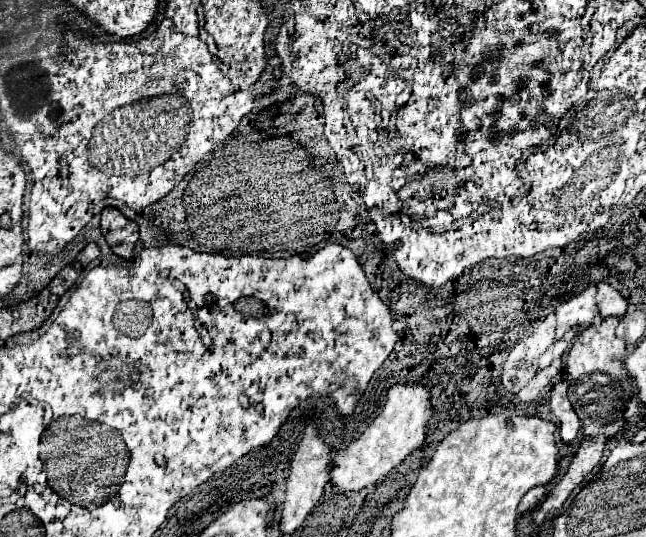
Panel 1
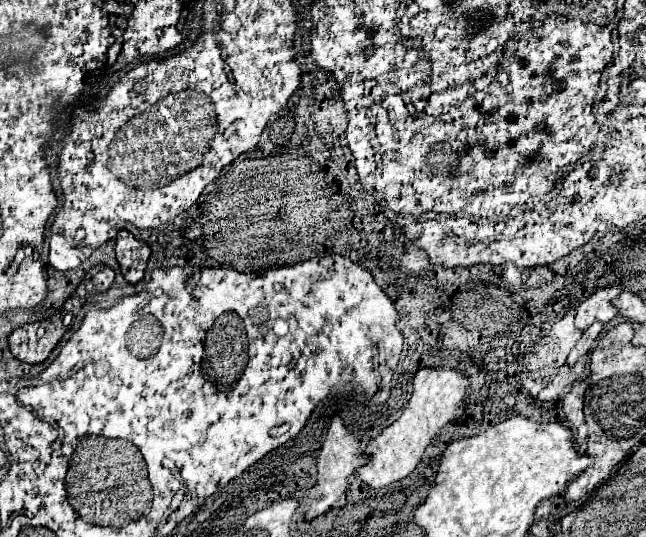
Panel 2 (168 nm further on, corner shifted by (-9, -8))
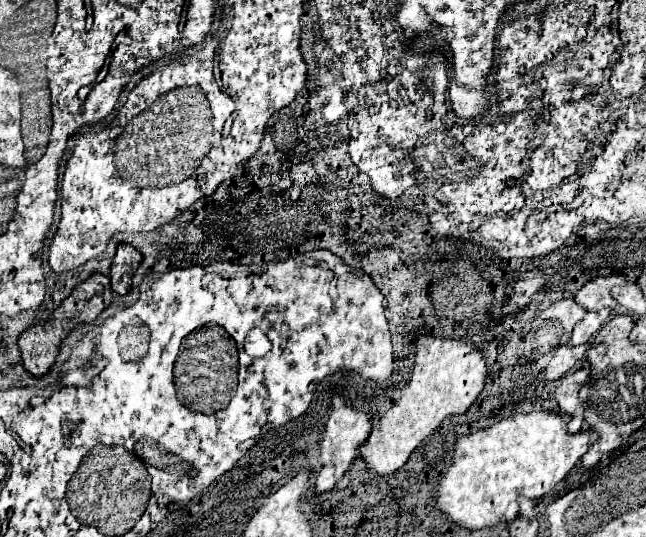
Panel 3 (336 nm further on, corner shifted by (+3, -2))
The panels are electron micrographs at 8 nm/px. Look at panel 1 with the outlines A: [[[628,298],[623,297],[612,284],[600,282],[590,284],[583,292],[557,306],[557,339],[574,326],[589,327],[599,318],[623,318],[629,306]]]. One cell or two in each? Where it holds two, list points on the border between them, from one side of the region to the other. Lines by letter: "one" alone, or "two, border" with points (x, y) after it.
A: two, border (596, 285), (595, 300), (600, 317)

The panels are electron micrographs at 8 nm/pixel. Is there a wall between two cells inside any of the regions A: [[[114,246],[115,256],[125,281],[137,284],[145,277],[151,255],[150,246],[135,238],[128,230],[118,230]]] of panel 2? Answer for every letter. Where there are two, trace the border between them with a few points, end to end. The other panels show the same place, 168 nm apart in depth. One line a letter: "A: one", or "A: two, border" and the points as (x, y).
A: one

